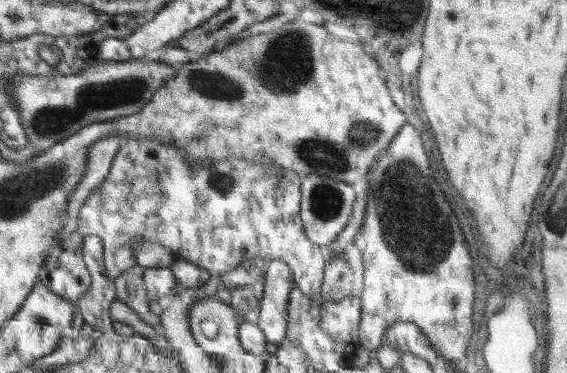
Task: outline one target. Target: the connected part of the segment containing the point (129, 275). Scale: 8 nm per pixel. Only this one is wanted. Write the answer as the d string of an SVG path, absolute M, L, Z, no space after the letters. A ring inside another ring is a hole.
M140 264L127 269L122 275L115 277L117 299L131 307L141 320L159 329L160 318L148 308L149 297L143 280L143 271Z

